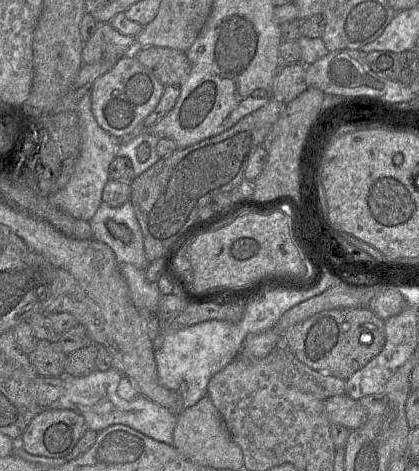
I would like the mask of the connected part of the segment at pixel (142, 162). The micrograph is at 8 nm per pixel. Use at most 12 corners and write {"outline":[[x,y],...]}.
{"outline":[[156,135],[118,139],[117,155],[139,176],[159,159]]}

